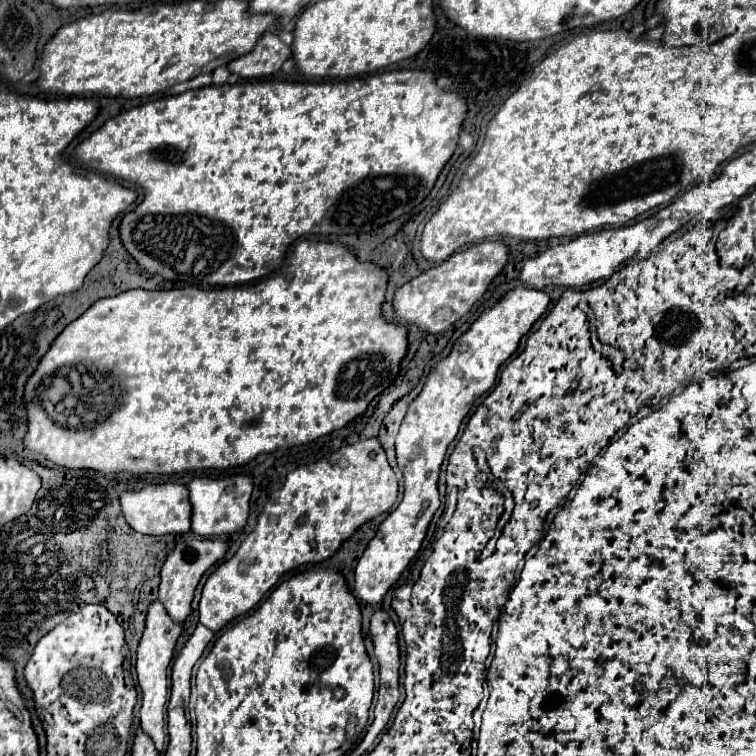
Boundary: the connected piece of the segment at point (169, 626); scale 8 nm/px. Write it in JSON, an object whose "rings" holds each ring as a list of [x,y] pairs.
{"rings":[[[154,601],[148,609],[146,617],[146,629],[138,645],[138,661],[136,661],[136,673],[138,673],[138,683],[142,687],[142,709],[140,709],[140,725],[148,737],[152,737],[158,753],[164,749],[164,709],[168,701],[168,665],[174,657],[174,647],[176,641],[182,633],[182,627],[176,625],[166,609],[160,605],[160,601]]]}

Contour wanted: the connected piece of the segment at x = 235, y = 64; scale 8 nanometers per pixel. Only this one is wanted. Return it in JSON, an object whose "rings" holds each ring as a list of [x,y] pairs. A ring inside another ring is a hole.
{"rings":[[[264,33],[264,37],[258,39],[256,47],[228,63],[228,71],[236,73],[244,79],[258,79],[268,77],[276,71],[280,71],[282,63],[290,57],[290,45],[284,45],[278,35]]]}

